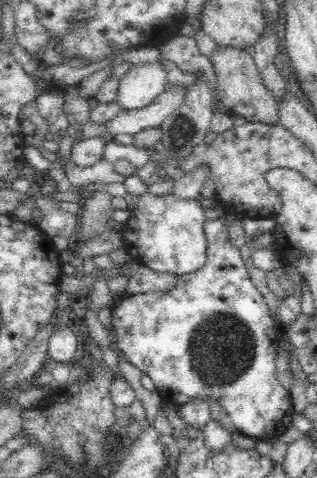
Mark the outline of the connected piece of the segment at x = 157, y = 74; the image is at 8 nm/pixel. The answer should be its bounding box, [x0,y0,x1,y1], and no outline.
[116,62,168,110]

